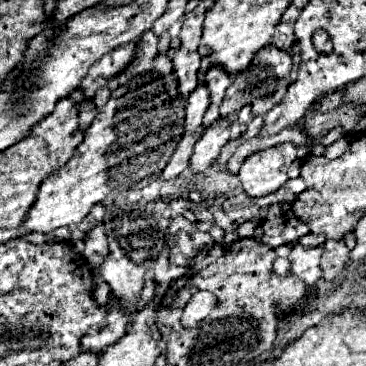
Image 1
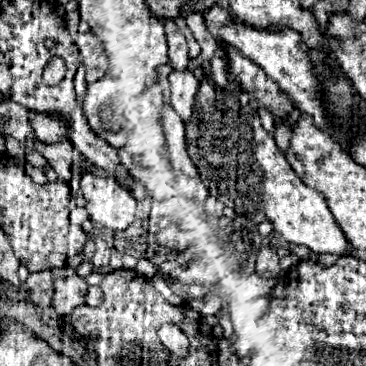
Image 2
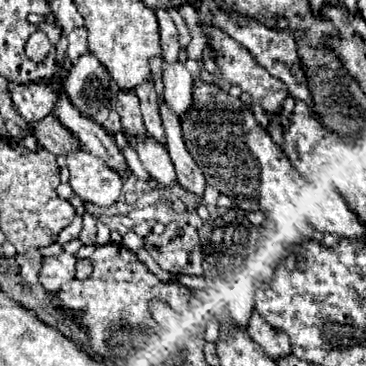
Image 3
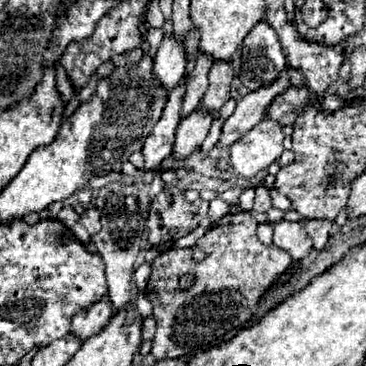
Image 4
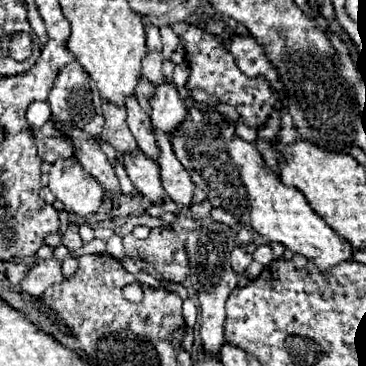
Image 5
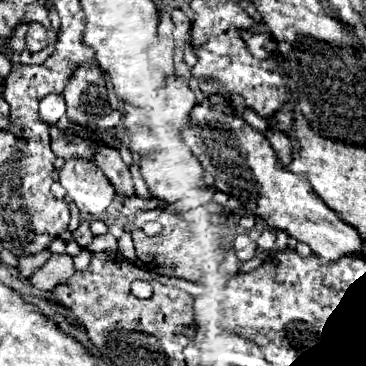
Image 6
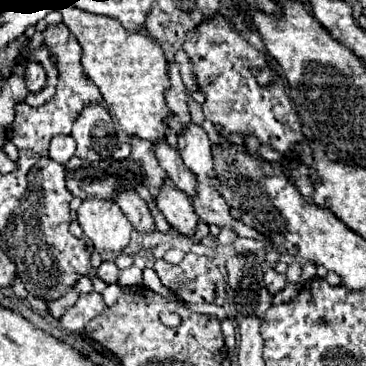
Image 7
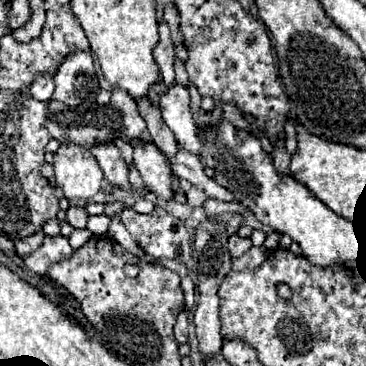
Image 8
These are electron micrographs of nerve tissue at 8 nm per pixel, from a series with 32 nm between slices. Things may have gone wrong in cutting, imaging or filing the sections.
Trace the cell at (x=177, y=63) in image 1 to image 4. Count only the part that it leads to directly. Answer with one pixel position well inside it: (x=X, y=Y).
(x=167, y=66)

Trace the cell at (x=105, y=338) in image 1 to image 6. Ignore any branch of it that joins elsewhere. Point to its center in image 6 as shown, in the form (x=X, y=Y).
(x=244, y=353)

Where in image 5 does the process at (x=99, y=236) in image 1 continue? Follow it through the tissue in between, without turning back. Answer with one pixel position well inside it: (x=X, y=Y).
(x=240, y=260)

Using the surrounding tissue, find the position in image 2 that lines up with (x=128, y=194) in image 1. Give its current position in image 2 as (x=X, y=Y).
(x=237, y=210)

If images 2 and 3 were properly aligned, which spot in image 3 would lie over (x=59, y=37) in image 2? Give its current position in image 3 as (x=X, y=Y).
(x=41, y=12)

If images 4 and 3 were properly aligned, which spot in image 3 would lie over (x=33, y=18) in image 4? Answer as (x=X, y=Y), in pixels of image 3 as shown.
(x=317, y=52)

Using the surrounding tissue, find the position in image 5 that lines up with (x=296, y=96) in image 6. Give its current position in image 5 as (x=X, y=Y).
(x=287, y=109)

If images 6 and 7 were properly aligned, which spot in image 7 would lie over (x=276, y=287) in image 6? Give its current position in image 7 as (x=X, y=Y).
(x=310, y=316)

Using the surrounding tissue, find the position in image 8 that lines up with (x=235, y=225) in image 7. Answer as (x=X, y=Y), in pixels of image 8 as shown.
(x=206, y=184)

